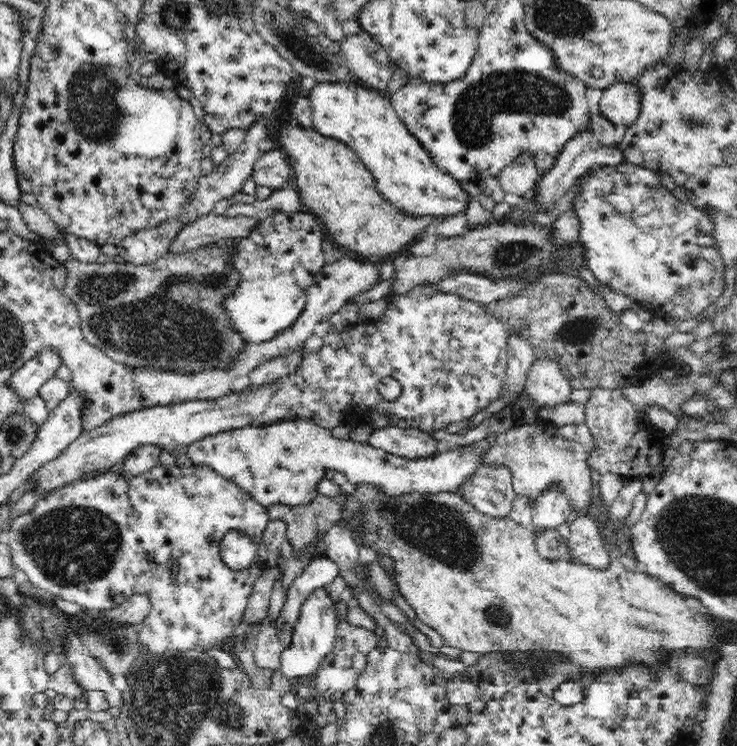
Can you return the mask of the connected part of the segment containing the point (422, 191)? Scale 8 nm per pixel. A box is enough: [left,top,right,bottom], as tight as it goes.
[308,83,472,222]

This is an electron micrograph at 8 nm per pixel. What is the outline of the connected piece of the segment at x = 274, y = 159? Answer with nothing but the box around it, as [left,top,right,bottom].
[251,150,292,190]

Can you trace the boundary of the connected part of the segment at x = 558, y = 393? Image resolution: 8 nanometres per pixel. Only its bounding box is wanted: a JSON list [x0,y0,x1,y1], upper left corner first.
[526,360,573,409]

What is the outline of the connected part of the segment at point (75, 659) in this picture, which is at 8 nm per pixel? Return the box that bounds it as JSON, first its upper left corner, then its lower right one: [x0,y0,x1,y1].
[70,644,123,707]

